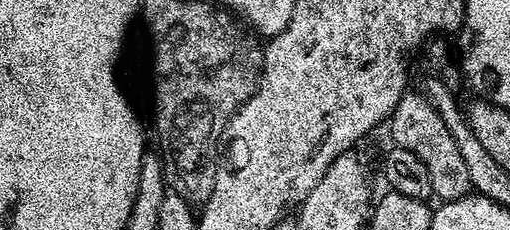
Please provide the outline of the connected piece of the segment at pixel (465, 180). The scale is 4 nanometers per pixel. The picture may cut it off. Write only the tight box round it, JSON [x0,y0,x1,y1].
[389,93,473,200]

